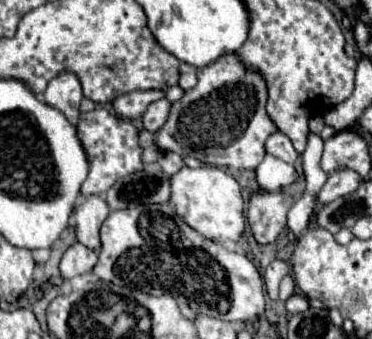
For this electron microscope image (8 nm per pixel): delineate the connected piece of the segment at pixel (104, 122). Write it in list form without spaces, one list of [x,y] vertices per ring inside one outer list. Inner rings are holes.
[[[95,108],[95,110],[83,112],[79,116],[77,134],[85,146],[85,152],[87,152],[89,164],[91,164],[89,176],[81,186],[83,196],[105,194],[109,190],[109,186],[113,186],[119,178],[143,170],[143,160],[141,160],[143,148],[137,142],[139,132],[131,120],[119,118],[119,116],[111,114],[107,108]]]

